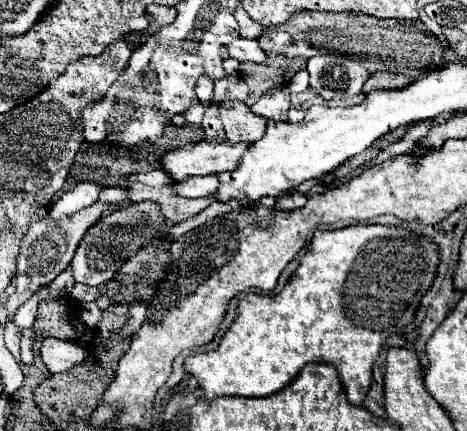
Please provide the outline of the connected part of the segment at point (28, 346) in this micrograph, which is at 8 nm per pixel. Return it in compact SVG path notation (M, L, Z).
M26 328L21 333L20 341L20 354L21 360L25 364L32 364L34 357L32 353L32 347L34 342L34 330L32 328Z

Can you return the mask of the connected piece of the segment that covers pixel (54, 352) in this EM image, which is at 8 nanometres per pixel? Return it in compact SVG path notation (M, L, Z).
M47 338L40 346L40 358L46 368L56 374L70 370L74 364L80 364L86 358L86 350L76 342L66 342L58 338Z

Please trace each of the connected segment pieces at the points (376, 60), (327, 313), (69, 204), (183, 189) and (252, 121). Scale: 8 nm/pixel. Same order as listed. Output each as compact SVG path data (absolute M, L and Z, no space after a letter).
M298 12L288 22L280 26L266 28L262 32L262 38L268 38L270 42L288 42L296 34L308 36L308 48L318 50L322 54L334 54L344 56L352 60L360 60L370 74L374 72L396 72L404 74L406 70L410 78L418 78L418 72L430 70L442 62L442 44L428 32L426 24L422 20L378 20L366 14L352 14L352 12Z
M356 224L356 226L348 226L348 228L342 228L342 230L334 230L334 232L316 232L312 242L310 242L308 252L302 256L298 270L290 276L284 290L276 296L248 294L246 300L240 302L240 306L238 306L240 314L238 314L236 322L230 326L230 330L226 332L226 336L222 338L220 346L214 352L200 352L200 354L188 356L184 360L184 366L190 374L194 374L198 378L198 384L204 390L206 400L210 400L210 398L218 398L218 396L270 396L270 394L276 394L278 390L286 388L296 378L296 374L302 370L304 364L308 364L308 362L328 362L328 364L336 366L340 382L342 382L344 392L348 396L348 402L350 404L362 404L364 398L366 398L366 392L370 388L372 364L374 364L376 356L380 354L380 350L384 346L384 340L394 336L394 334L404 332L412 324L414 314L420 306L420 290L422 290L422 294L426 294L430 290L430 286L434 284L436 274L438 274L438 266L440 266L440 248L438 248L438 244L434 240L426 238L426 236L418 236L418 234L414 234L406 228L400 228L400 226L382 226L382 224L362 226L362 224Z
M88 180L88 182L76 184L74 190L66 192L58 198L58 202L50 208L50 216L54 220L62 220L64 216L70 216L86 206L92 206L104 188L106 188L106 184L100 180Z
M194 176L194 178L188 178L186 182L182 184L174 184L174 190L180 194L180 196L188 196L188 198L204 198L204 196L210 196L214 194L218 188L218 178L216 176Z
M226 100L218 108L222 126L226 130L226 138L230 142L256 142L266 132L266 118L256 116L244 102Z

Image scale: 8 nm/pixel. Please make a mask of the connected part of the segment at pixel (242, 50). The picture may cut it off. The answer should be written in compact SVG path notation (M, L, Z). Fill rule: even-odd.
M236 38L234 42L228 44L228 56L238 60L238 62L266 62L268 56L260 50L258 40L246 40L246 38Z

